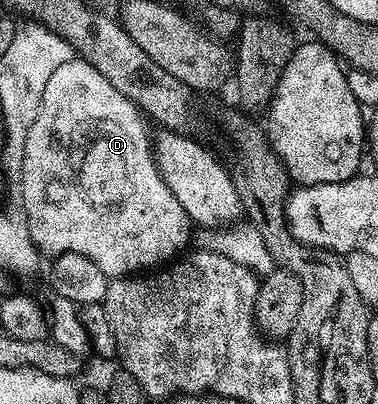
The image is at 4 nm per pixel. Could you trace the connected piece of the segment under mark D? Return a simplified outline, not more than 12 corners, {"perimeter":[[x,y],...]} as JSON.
{"perimeter":[[75,56],[20,175],[39,255],[107,279],[187,249],[138,105]]}

